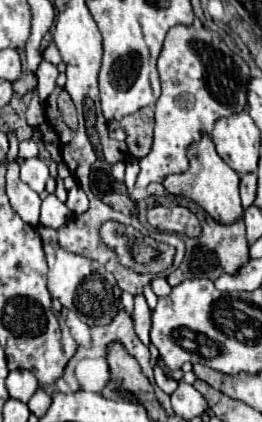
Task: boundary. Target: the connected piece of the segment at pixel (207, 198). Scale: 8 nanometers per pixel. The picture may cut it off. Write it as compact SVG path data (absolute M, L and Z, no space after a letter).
M203 133L201 141L189 147L189 169L181 175L167 175L163 185L169 193L185 195L191 201L199 203L219 223L233 223L243 215L239 199L239 175L217 155L215 145L207 133Z

